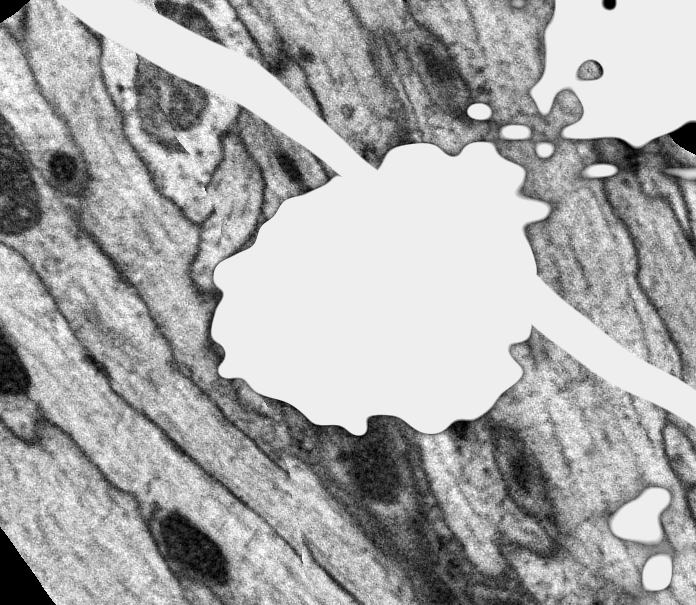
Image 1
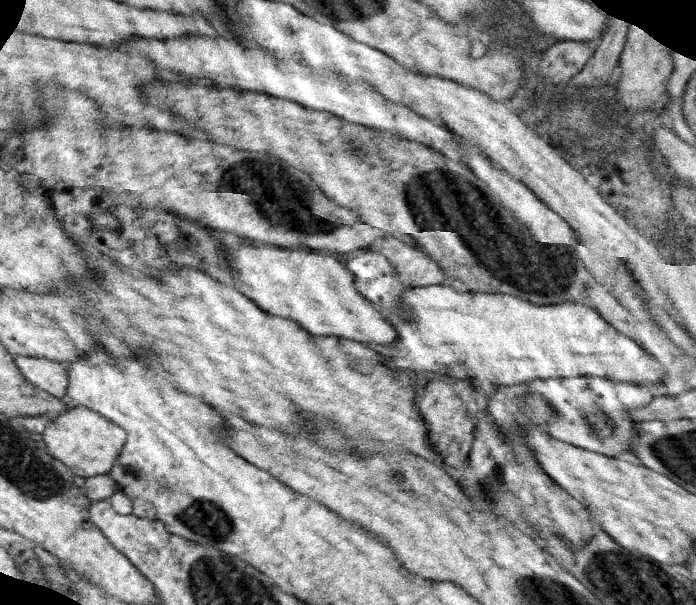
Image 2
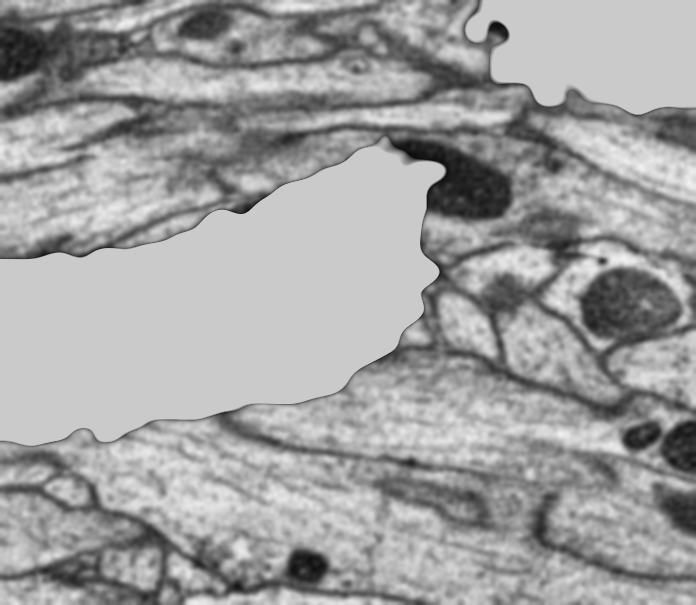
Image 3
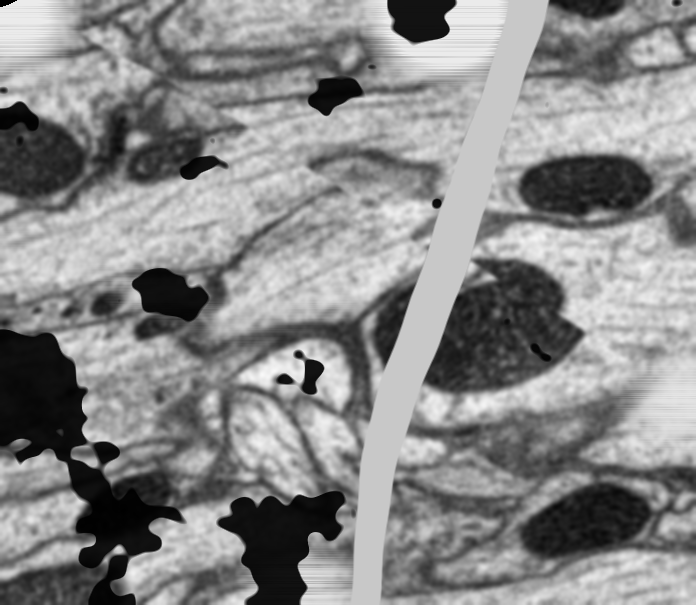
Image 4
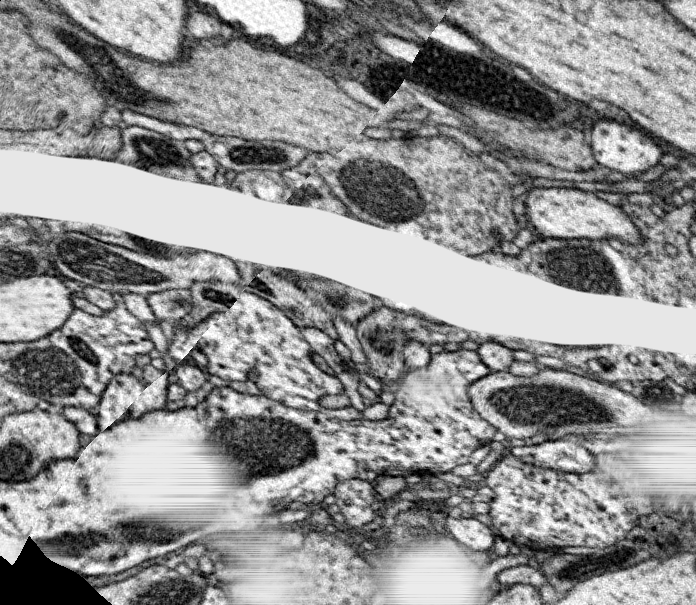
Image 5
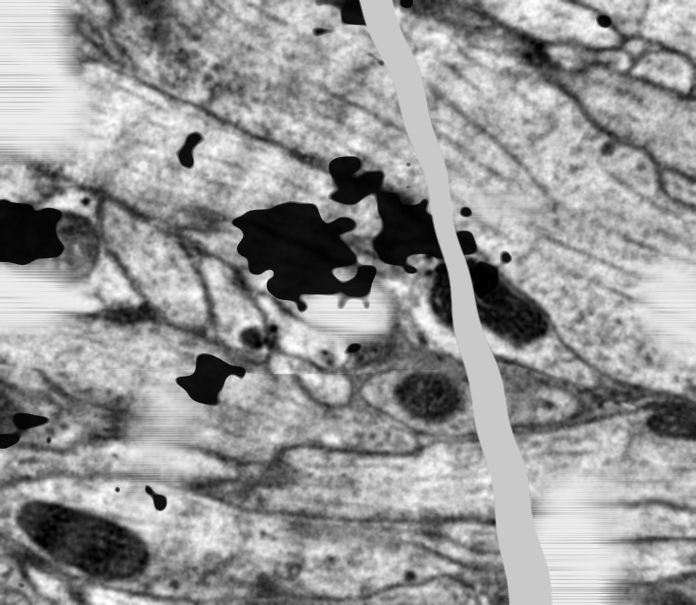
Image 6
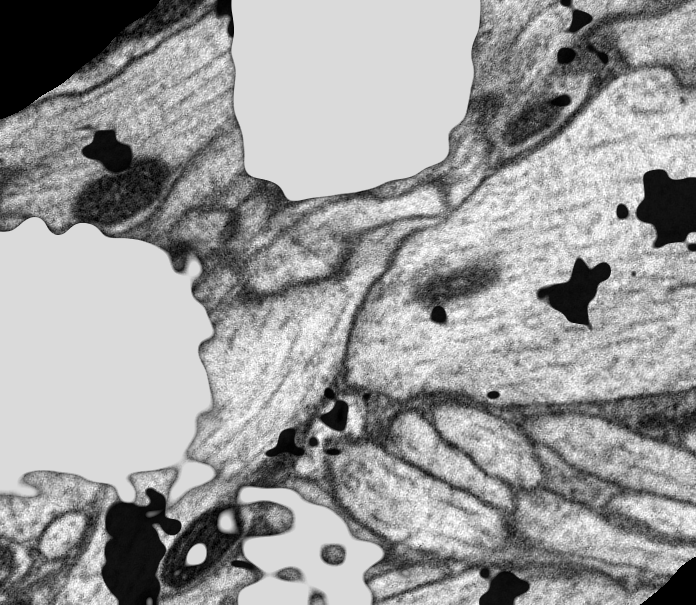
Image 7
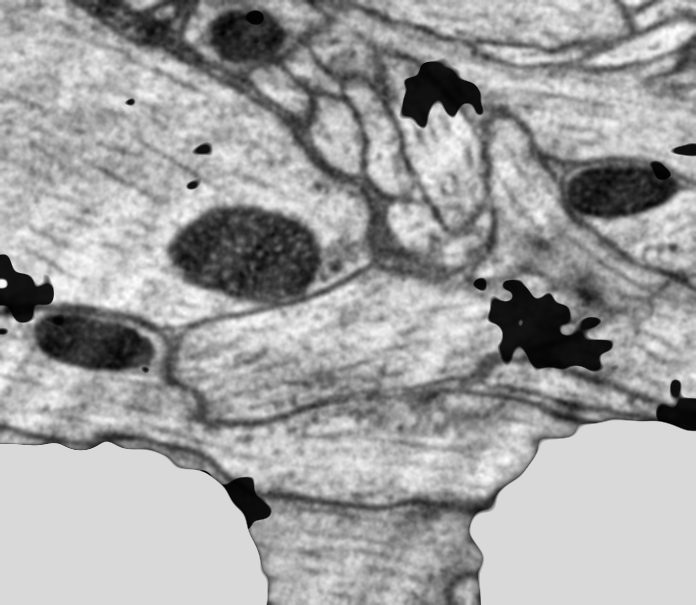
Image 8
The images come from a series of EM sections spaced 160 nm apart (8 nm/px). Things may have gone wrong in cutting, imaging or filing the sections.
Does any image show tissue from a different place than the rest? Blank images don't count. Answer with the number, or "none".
5

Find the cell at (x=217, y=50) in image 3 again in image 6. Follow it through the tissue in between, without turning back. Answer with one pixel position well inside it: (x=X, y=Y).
(x=445, y=592)

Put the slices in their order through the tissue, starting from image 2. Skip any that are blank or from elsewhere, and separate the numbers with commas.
2, 3, 6, 1, 4, 8, 7

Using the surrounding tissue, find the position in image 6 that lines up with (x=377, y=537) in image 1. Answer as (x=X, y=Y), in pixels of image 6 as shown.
(x=559, y=444)

